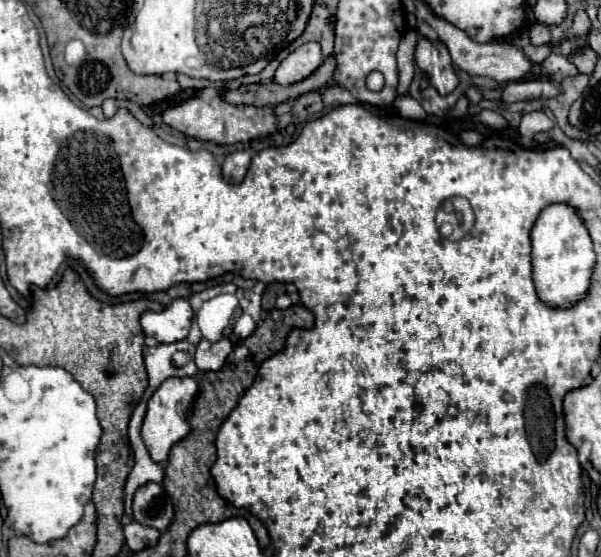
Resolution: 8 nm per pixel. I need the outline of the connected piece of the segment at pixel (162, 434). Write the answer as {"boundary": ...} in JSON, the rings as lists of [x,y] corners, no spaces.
{"boundary":[[[191,376],[169,378],[151,396],[151,400],[147,404],[147,416],[145,416],[145,422],[143,422],[143,428],[141,428],[141,438],[143,438],[151,458],[155,462],[165,462],[167,456],[169,456],[171,446],[189,434],[191,428],[189,428],[187,412],[189,412],[189,406],[193,402],[193,398],[197,396],[197,390],[199,390],[197,380],[191,378]]]}

